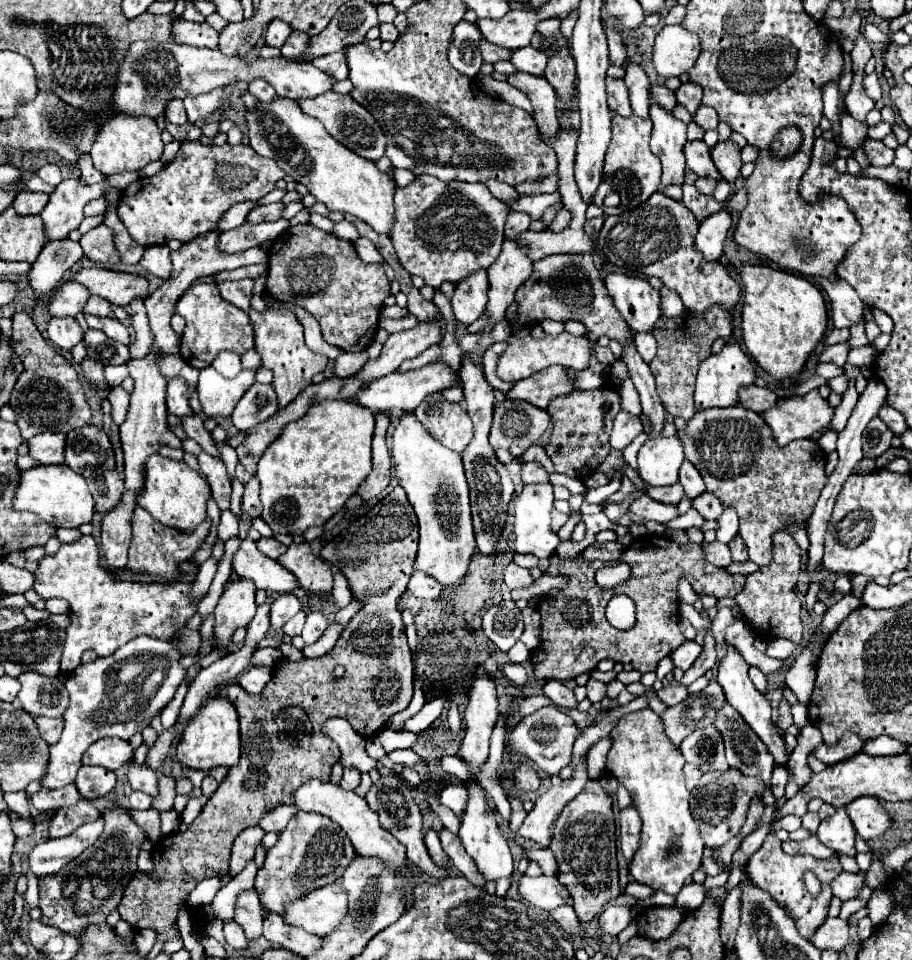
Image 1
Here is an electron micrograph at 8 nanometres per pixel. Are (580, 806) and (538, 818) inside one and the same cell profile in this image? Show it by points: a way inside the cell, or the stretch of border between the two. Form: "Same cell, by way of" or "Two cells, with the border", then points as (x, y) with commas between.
Two cells, with the border (549, 848), (553, 838), (552, 828), (554, 822), (562, 813), (565, 805), (577, 795), (580, 795), (581, 791), (584, 791), (585, 785), (589, 780)

